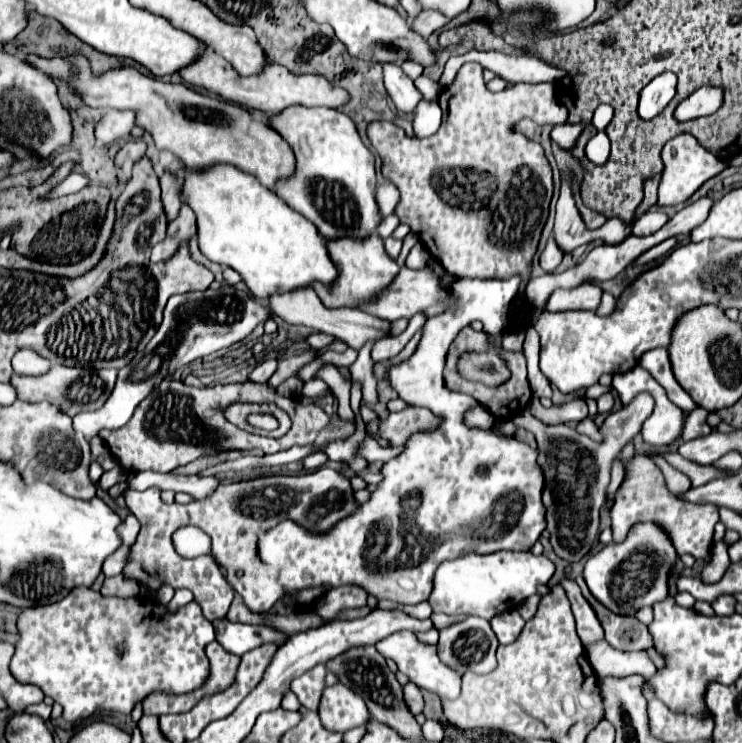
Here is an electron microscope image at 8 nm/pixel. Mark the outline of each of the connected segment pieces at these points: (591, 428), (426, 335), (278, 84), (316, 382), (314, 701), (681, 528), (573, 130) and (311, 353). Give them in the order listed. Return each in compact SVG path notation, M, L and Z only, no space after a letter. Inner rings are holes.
M586 418L586 420L578 422L576 430L578 430L578 434L584 434L584 436L592 438L594 442L602 442L602 434L600 434L600 428L596 426L596 422L594 422L592 418Z
M478 278L456 280L450 290L454 302L446 308L446 312L440 312L426 320L416 352L404 362L390 364L388 380L392 388L398 392L398 396L408 404L424 406L432 410L444 420L440 428L434 432L414 434L406 442L406 450L394 460L384 464L382 468L384 480L380 482L372 498L366 504L362 504L354 516L340 520L330 532L312 534L312 532L306 532L304 528L298 528L298 524L294 524L292 520L284 520L260 540L258 544L260 558L280 568L286 590L302 590L310 586L322 586L322 584L330 584L332 588L342 584L356 584L366 588L366 592L374 594L378 600L418 604L430 596L428 592L432 590L434 572L444 560L460 558L468 552L492 554L498 550L530 550L534 546L534 542L540 538L542 530L546 528L546 512L542 504L544 472L536 462L538 452L516 438L506 440L496 434L490 434L488 430L466 428L462 424L462 412L466 412L466 408L478 406L478 402L474 402L474 398L466 394L446 390L442 380L442 364L446 360L448 346L456 338L456 334L464 326L468 326L472 320L480 320L486 332L504 332L508 324L506 312L512 304L512 298L518 292L518 286L520 286L518 278L508 282L478 280ZM488 526L496 526L496 538L488 538L482 532ZM376 534L388 536L388 542L382 554L378 556L378 560L384 560L384 564L374 570L374 536Z
M206 50L202 52L192 64L184 66L178 70L180 78L188 84L192 84L194 88L204 88L212 94L222 96L224 100L230 100L234 104L240 104L244 108L252 108L252 110L260 110L264 114L272 114L272 112L280 112L288 106L294 104L302 104L302 106L326 106L326 108L338 108L342 104L346 104L348 96L346 92L342 92L340 88L334 88L332 84L328 84L326 80L322 80L322 76L294 76L292 72L288 72L284 66L280 64L272 64L266 62L266 66L262 68L262 72L252 74L252 76L240 76L230 64L226 64L226 60L222 60L214 50Z
M314 378L303 384L302 395L308 398L317 398L329 390L323 380Z
M314 666L312 670L306 672L306 708L318 710L318 700L322 696L324 688L324 676L326 676L326 666Z
M640 454L632 456L632 460L626 466L624 482L616 490L614 500L616 502L610 510L614 542L624 540L632 524L654 520L670 534L678 556L692 554L694 558L704 558L710 554L712 534L714 534L714 526L718 520L718 508L714 508L714 504L694 504L694 502L680 500L676 494L672 494L666 488L662 472L650 462L648 456L640 456Z
M558 124L552 130L552 140L562 150L570 150L574 146L574 140L578 138L578 132L580 130L582 130L582 124Z
M308 350L308 352L304 352L304 354L298 354L298 356L292 356L292 358L286 358L286 360L280 360L278 362L278 370L274 372L274 376L268 380L272 386L280 386L286 378L292 378L292 376L296 376L300 370L298 368L302 368L302 364L308 364L308 362L312 362L314 358L316 358L316 350Z

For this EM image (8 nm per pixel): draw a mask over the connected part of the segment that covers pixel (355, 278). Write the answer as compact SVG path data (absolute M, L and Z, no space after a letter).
M370 234L364 240L354 240L354 238L326 240L326 248L330 260L340 272L332 284L320 284L320 282L314 284L314 290L318 292L320 298L372 298L378 292L382 292L400 270L398 264L386 254L384 242L378 234Z

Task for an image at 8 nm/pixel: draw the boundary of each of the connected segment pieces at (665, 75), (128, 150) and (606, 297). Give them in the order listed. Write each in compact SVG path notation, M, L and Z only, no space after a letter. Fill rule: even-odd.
M662 72L658 74L644 90L640 92L640 106L638 114L642 114L644 120L650 120L658 116L666 108L666 104L674 98L676 94L677 76L672 72Z
M128 140L120 148L120 152L116 154L114 164L120 166L120 168L126 166L126 164L134 164L134 162L138 162L144 156L144 152L146 152L146 144L142 140Z
M604 292L604 294L602 294L602 304L600 304L600 308L596 310L598 316L610 316L610 314L614 312L614 308L616 308L616 298L614 298L612 294Z

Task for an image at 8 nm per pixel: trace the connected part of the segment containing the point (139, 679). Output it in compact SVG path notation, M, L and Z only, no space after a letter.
M80 586L80 588L74 588L64 600L56 602L56 604L48 604L48 606L34 606L34 608L24 608L18 616L18 634L20 634L20 640L16 642L16 652L14 652L14 658L10 662L10 672L12 676L18 680L18 682L24 682L24 684L34 684L38 688L42 688L42 692L50 698L54 698L54 702L58 702L64 712L62 712L62 718L66 722L76 722L78 718L88 718L92 716L96 710L104 710L104 712L120 712L120 714L130 714L134 710L134 706L138 702L142 702L146 696L154 694L154 692L164 692L164 694L174 694L174 696L180 696L180 694L188 694L188 692L194 692L196 688L200 688L208 676L210 676L210 662L206 658L206 644L214 640L214 626L212 622L208 622L202 614L202 610L198 608L196 602L190 602L182 608L178 608L176 612L170 612L166 604L160 604L158 600L142 600L142 598L136 598L136 596L130 596L130 598L112 598L112 596L102 596L100 592L92 590L92 588L86 588L86 586Z

